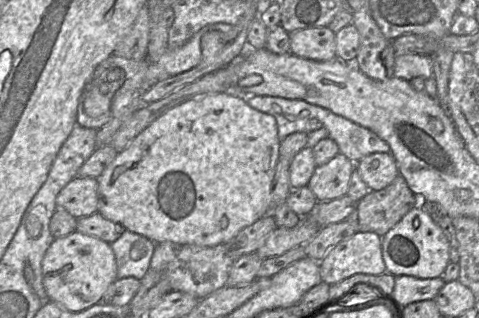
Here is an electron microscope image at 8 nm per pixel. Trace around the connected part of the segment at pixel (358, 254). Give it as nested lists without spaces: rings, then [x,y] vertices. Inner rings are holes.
[[[357,232],[329,249],[319,262],[321,280],[329,285],[362,273],[386,272],[382,256],[382,236],[374,232]]]

